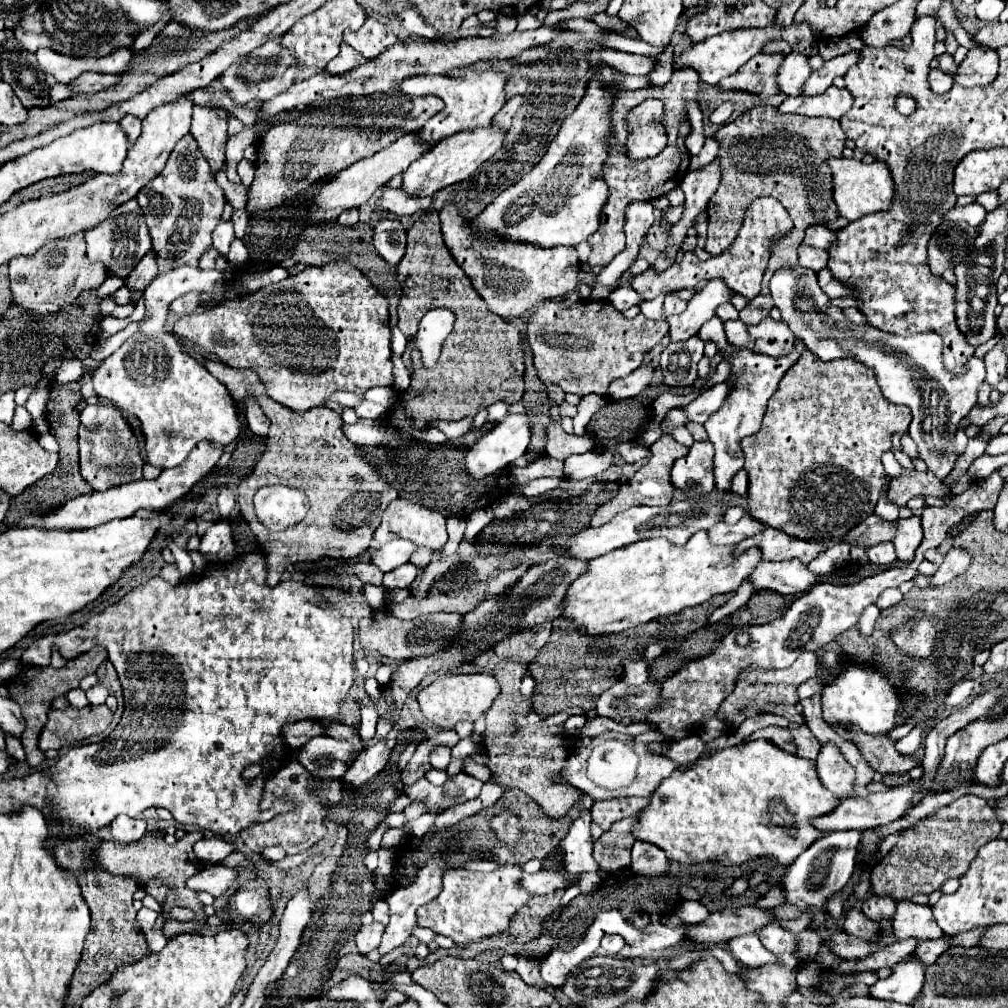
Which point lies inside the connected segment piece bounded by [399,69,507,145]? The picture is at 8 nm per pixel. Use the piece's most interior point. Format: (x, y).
(472, 100)

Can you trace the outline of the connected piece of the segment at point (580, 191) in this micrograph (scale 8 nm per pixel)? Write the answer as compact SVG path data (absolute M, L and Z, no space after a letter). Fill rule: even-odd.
M607 63L597 65L595 75L587 83L585 95L575 111L563 119L557 137L549 143L543 159L517 181L507 187L487 209L473 219L473 227L481 233L493 233L509 241L533 243L539 247L579 245L599 227L601 209L609 199L609 187L603 179L605 159L615 143L611 109L613 89L601 79L601 69Z

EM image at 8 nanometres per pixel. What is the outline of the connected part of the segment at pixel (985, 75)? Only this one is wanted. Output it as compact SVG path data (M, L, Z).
M971 49L967 53L965 63L959 65L959 71L953 79L963 87L987 85L997 77L997 67L999 67L999 57L995 51L979 53L979 51Z

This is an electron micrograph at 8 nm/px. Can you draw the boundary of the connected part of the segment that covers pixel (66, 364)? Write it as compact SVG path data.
M73 359L73 361L63 361L61 367L51 373L51 381L71 383L71 381L79 381L81 375L83 375L83 361Z

